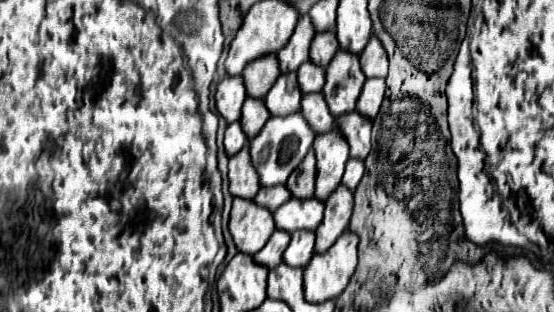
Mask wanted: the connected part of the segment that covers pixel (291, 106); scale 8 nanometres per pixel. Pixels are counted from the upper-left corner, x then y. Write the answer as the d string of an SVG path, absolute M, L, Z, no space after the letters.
M296 73L280 75L272 85L272 89L268 91L268 95L264 97L264 103L274 117L276 115L284 117L300 111L300 101L302 101L302 93L296 81Z

